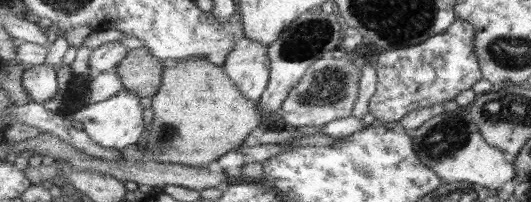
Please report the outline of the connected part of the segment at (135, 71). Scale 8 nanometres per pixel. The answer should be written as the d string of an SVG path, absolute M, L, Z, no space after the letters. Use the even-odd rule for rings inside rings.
M143 46L131 49L129 55L117 65L116 71L125 89L137 92L141 97L152 98L161 89L166 67L166 62Z

